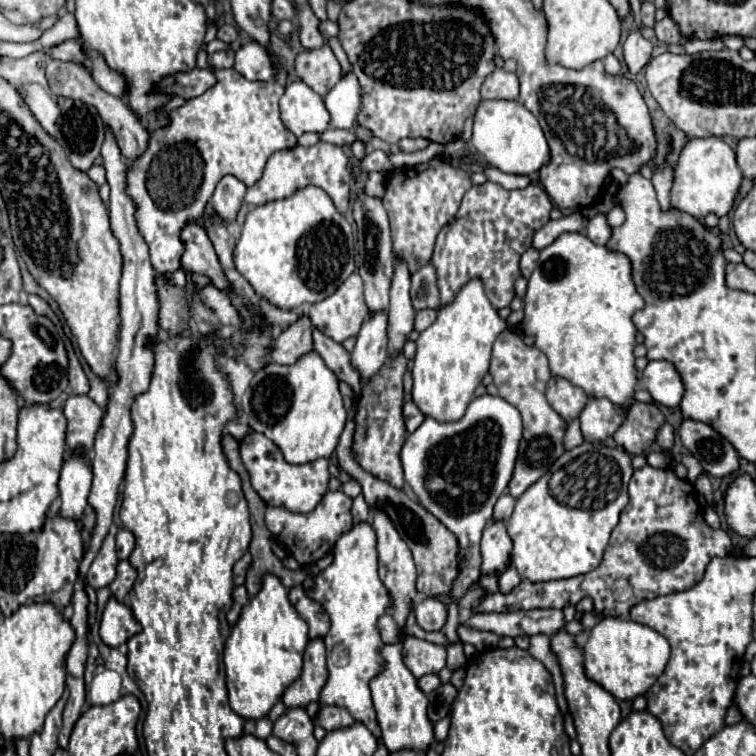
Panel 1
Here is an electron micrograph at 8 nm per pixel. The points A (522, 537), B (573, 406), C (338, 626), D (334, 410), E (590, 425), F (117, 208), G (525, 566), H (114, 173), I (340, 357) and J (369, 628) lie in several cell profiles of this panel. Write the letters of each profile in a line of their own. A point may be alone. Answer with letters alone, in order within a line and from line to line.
A G
B
C J
D
E
F H
I

